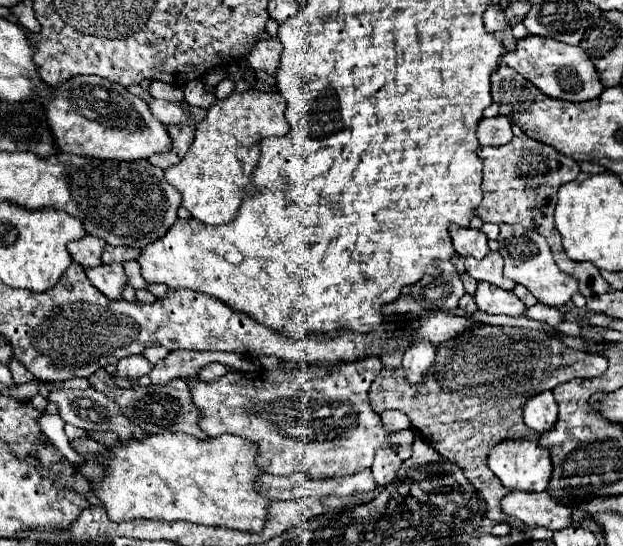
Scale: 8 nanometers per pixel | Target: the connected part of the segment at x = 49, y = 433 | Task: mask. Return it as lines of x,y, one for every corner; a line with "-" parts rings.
43,413
39,418
39,425
45,436
51,440
70,463
78,464
83,461
97,461
96,455
93,453
80,455
74,451
64,433
65,422
59,414

